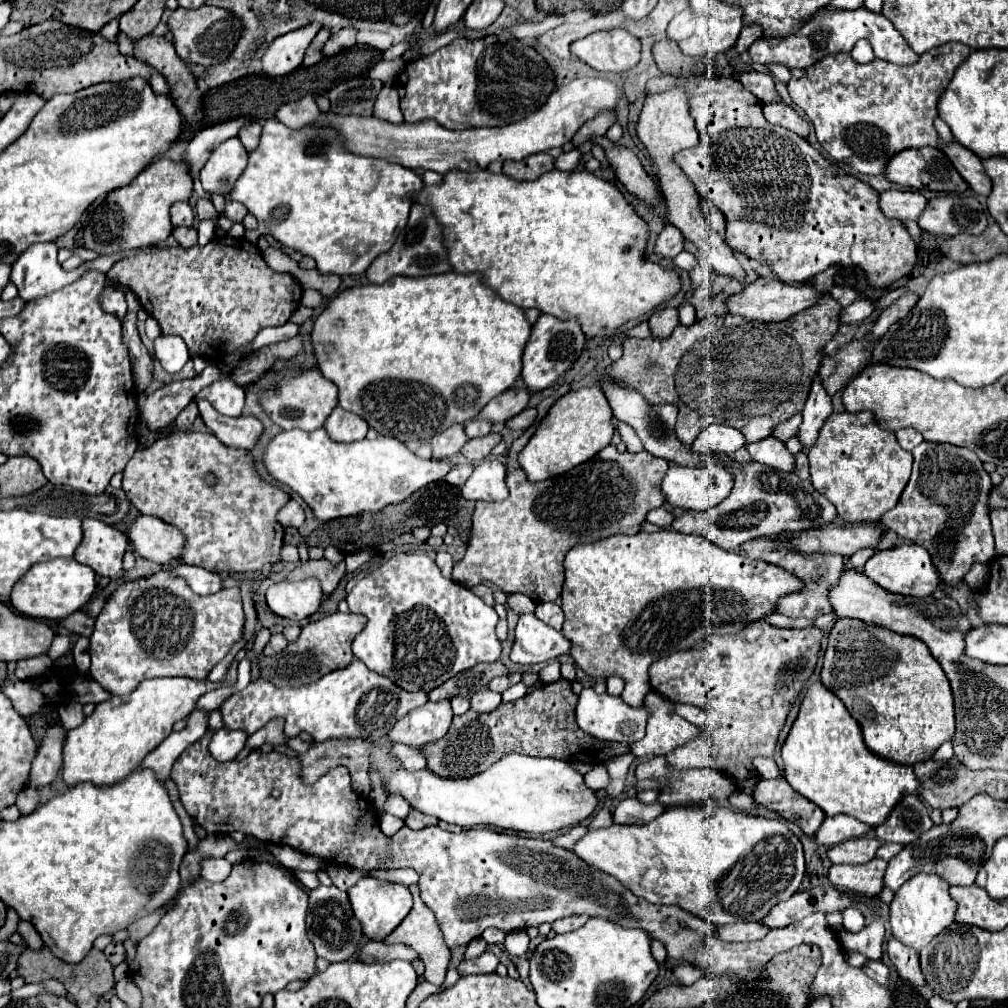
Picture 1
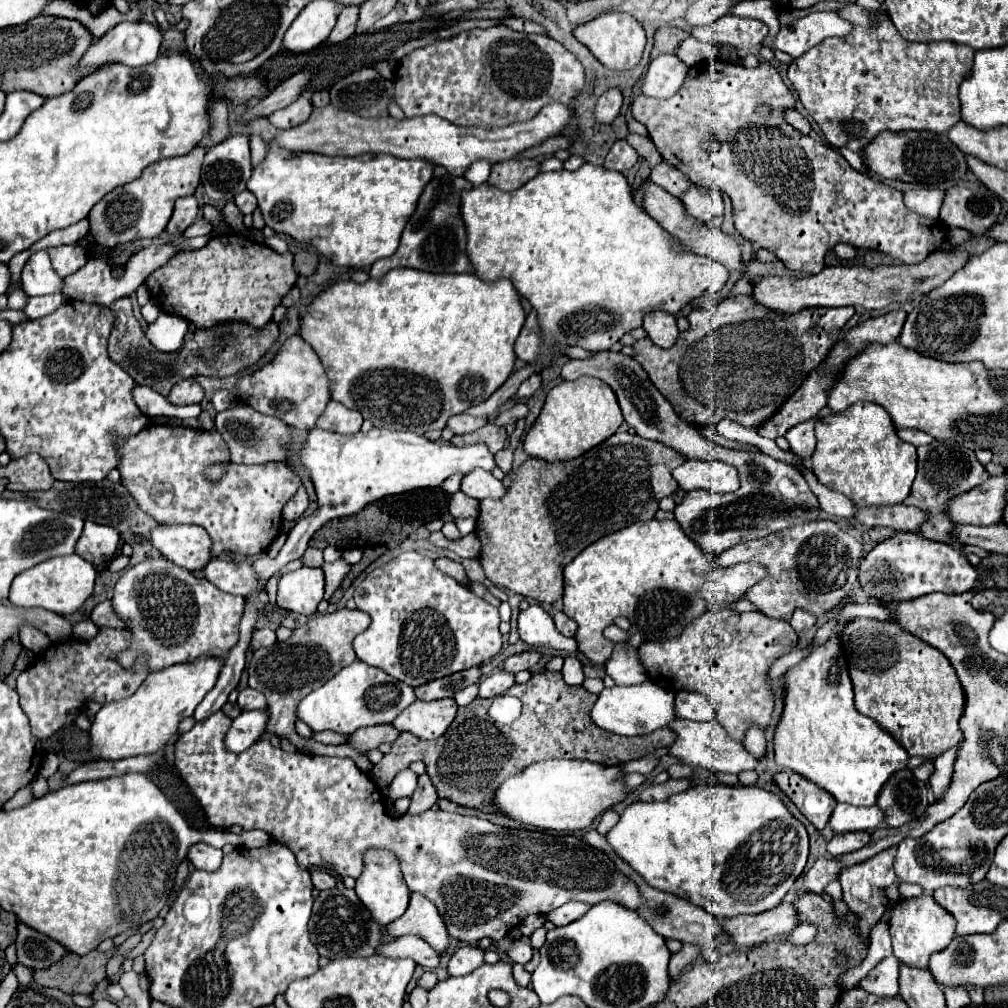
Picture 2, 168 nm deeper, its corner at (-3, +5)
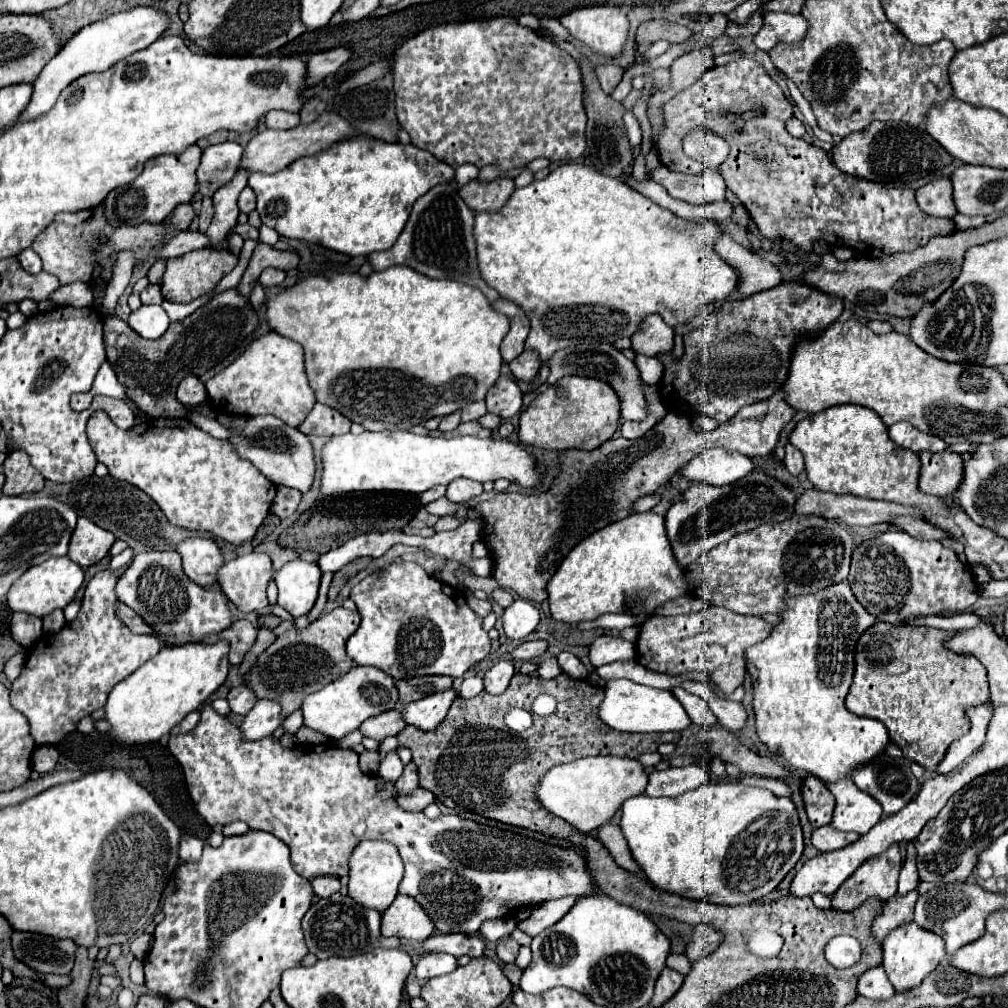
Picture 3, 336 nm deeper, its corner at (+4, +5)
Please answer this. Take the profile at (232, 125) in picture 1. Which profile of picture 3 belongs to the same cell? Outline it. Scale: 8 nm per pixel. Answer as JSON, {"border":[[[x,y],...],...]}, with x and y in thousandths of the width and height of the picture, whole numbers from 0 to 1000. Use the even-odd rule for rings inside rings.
{"border":[[[332,46],[328,50],[322,50],[322,52],[314,52],[307,58],[305,62],[305,81],[307,83],[314,83],[318,81],[322,75],[326,73],[332,73],[336,69],[338,63],[342,63],[346,58],[348,58],[350,50],[346,46]]]}

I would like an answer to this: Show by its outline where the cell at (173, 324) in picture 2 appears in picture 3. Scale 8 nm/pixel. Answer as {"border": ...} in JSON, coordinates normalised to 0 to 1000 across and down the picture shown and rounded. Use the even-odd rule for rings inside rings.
{"border":[[[142,302],[138,308],[130,310],[126,321],[138,333],[148,335],[148,337],[156,337],[168,325],[168,315],[166,315],[166,310],[160,304],[152,304],[152,302],[144,304]]]}

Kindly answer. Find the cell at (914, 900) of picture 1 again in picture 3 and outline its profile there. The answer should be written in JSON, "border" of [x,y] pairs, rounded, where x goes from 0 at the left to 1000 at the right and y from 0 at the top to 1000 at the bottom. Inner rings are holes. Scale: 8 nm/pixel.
{"border":[[[908,915],[888,921],[876,933],[876,960],[888,984],[898,984],[912,978],[916,970],[924,966],[936,950],[938,950],[938,935],[932,929],[926,929],[926,925],[910,921]]]}

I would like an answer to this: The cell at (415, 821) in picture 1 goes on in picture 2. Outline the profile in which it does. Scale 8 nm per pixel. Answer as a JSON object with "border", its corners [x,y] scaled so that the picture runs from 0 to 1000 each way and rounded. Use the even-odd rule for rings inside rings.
{"border":[[[419,768],[415,772],[415,782],[413,786],[409,788],[409,798],[405,802],[405,808],[413,810],[413,808],[419,808],[423,804],[427,804],[435,794],[435,788],[433,788],[433,782],[429,780],[427,772],[423,768]]]}

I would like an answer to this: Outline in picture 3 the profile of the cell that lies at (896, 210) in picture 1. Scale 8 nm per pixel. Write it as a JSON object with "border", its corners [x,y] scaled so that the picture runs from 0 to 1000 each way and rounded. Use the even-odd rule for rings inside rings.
{"border":[[[930,177],[910,188],[912,204],[924,212],[934,216],[945,216],[949,212],[945,200],[945,183],[941,177]]]}

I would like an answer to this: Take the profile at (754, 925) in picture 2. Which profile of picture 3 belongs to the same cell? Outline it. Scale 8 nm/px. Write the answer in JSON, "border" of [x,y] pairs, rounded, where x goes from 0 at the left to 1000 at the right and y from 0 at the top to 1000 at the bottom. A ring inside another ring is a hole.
{"border":[[[693,917],[688,923],[688,929],[686,929],[686,935],[682,937],[680,948],[684,954],[693,954],[701,946],[705,946],[715,935],[717,935],[715,925],[709,925],[705,919]]]}

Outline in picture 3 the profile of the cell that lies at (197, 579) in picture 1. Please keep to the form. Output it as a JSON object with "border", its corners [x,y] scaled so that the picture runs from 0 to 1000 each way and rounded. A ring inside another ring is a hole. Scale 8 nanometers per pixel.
{"border":[[[241,550],[223,558],[215,569],[221,589],[239,605],[251,607],[267,601],[265,581],[271,573],[269,554],[265,550]]]}

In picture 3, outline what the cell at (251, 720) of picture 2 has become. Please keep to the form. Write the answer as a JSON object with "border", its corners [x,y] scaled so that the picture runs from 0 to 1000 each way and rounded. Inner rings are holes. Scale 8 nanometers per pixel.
{"border":[[[255,694],[251,704],[243,710],[239,718],[239,726],[243,734],[257,734],[269,730],[279,718],[279,698],[275,694]]]}

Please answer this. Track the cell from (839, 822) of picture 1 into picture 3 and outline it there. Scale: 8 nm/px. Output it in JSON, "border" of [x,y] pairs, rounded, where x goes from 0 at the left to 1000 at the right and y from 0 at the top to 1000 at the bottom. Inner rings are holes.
{"border":[[[828,774],[820,778],[830,794],[824,819],[830,823],[846,823],[850,827],[862,825],[876,810],[874,798],[854,786],[844,774]]]}

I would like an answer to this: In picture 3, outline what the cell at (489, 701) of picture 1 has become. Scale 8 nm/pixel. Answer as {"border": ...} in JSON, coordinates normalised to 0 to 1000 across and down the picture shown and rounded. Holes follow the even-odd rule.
{"border":[[[501,655],[501,657],[493,657],[489,663],[485,663],[479,671],[481,675],[481,685],[485,688],[497,688],[501,687],[501,683],[505,681],[507,673],[509,673],[511,665],[509,665],[509,657]]]}

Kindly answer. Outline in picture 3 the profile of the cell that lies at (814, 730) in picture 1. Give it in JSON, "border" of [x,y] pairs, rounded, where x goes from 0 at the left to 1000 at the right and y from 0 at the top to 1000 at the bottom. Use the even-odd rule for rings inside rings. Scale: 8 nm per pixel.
{"border":[[[836,575],[809,589],[779,591],[779,605],[773,607],[773,613],[775,617],[767,621],[763,633],[739,645],[741,669],[747,675],[747,704],[753,734],[765,746],[775,750],[783,762],[799,764],[816,776],[838,772],[842,762],[860,758],[866,750],[878,746],[882,736],[880,722],[874,716],[844,708],[838,702],[838,690],[848,667],[848,641],[852,631],[868,619],[868,611],[858,607],[840,575]]]}

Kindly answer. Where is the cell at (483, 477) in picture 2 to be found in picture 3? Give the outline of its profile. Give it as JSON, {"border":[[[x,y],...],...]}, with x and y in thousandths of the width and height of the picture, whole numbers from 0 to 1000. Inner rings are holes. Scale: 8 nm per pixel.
{"border":[[[453,474],[443,482],[441,494],[451,500],[459,500],[459,498],[471,496],[477,490],[479,490],[479,482],[475,478],[469,478],[465,474]]]}

